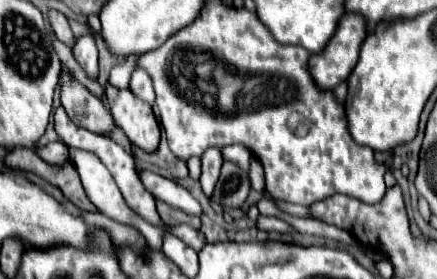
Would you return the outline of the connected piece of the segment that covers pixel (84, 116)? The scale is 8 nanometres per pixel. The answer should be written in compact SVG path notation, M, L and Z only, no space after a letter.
M63 70L61 102L77 126L95 134L109 134L115 130L115 122L101 98L93 96L83 84L73 80L69 70Z

